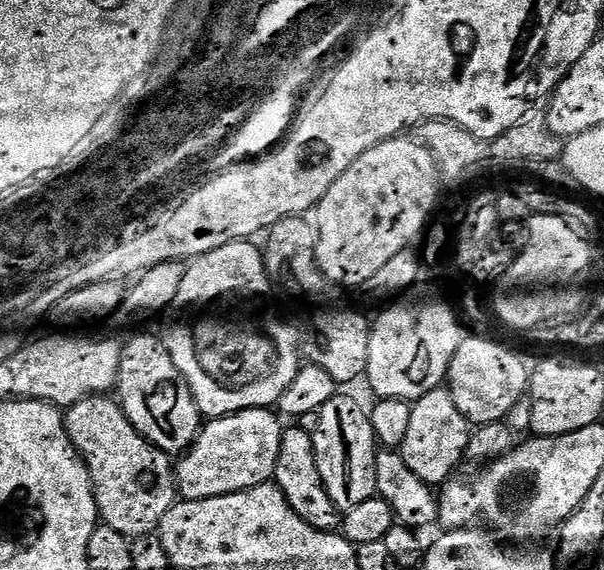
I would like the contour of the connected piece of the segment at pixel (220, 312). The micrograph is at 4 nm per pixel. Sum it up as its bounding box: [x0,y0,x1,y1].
[164,240,300,419]

